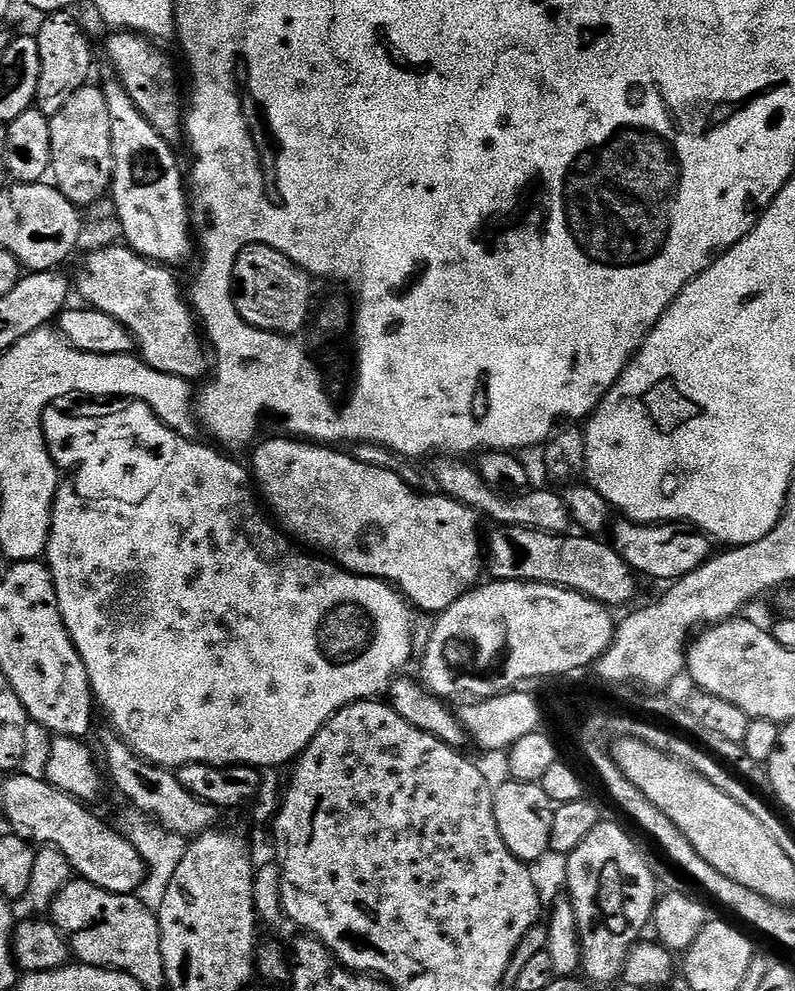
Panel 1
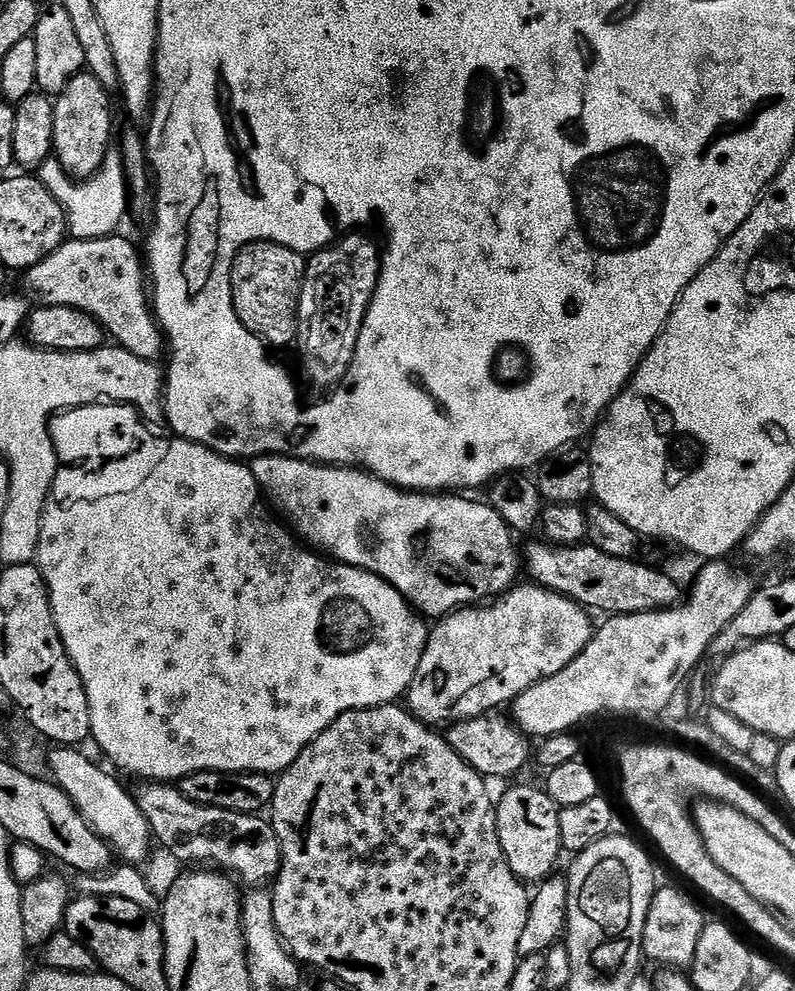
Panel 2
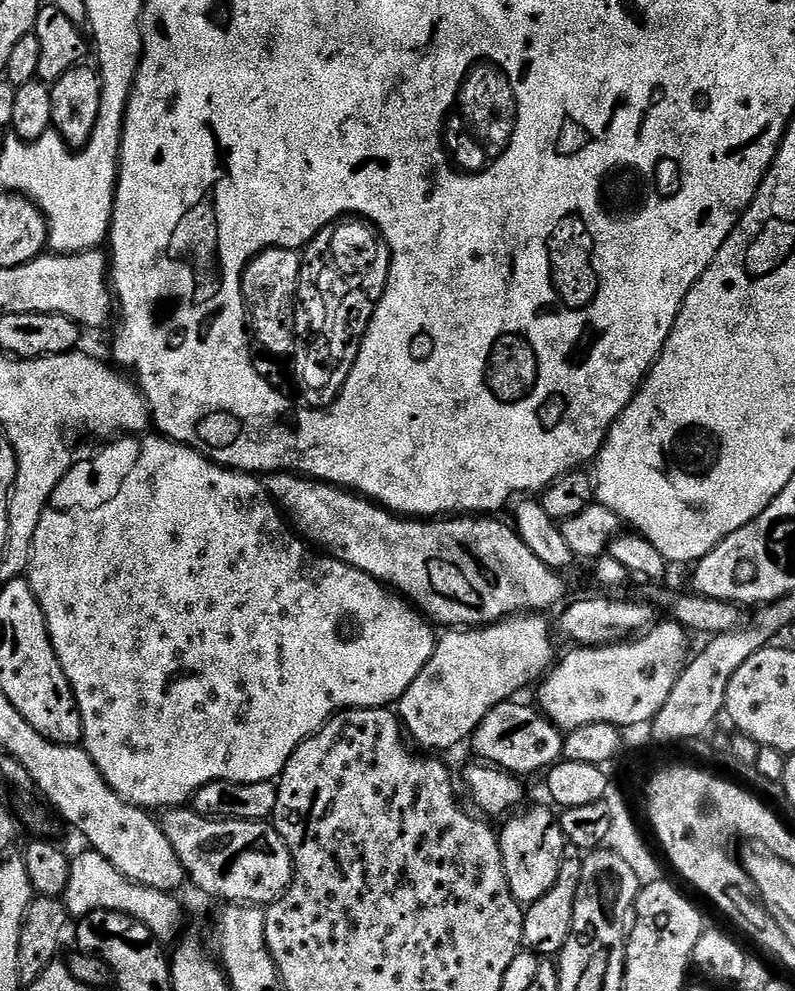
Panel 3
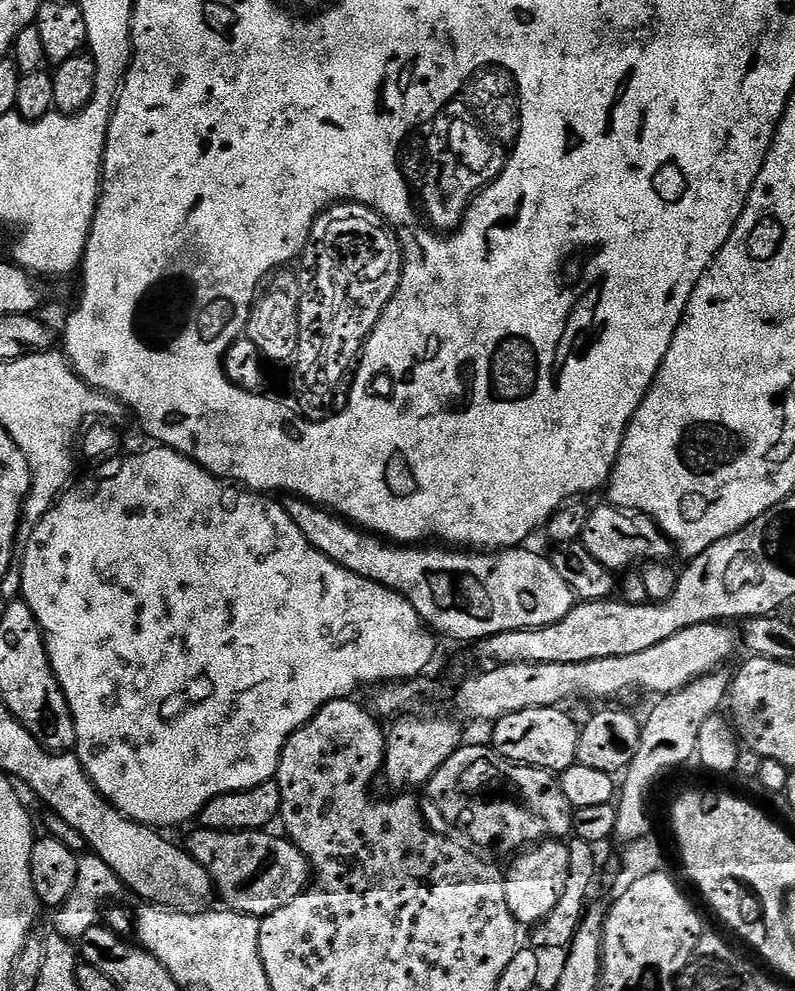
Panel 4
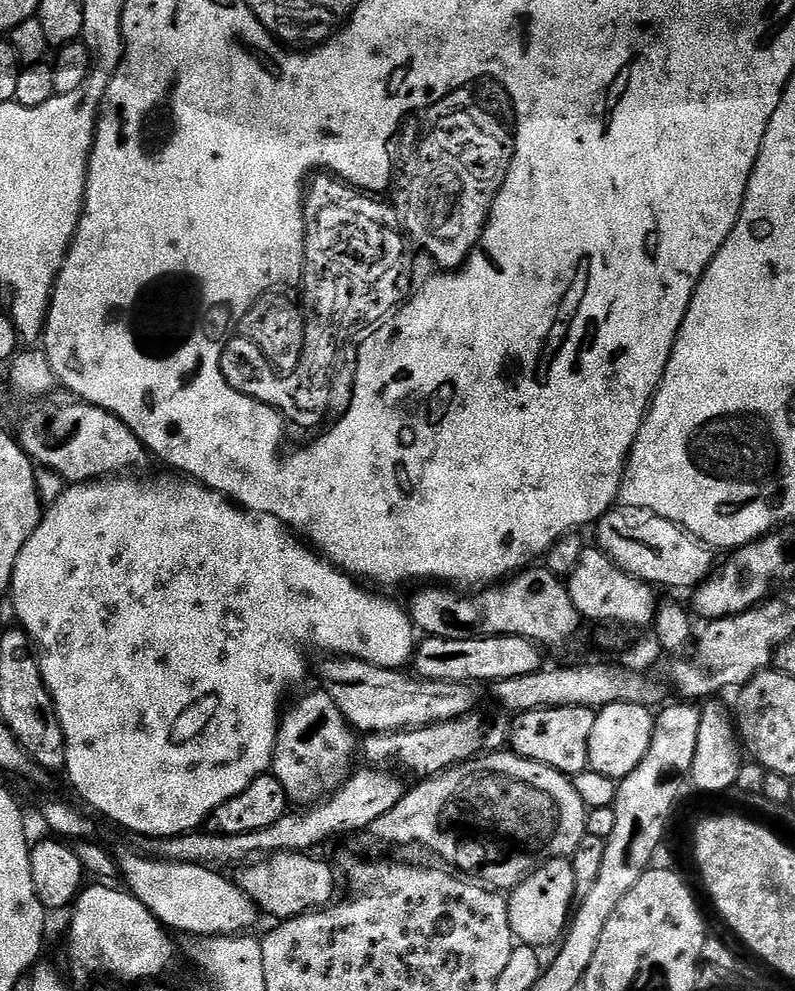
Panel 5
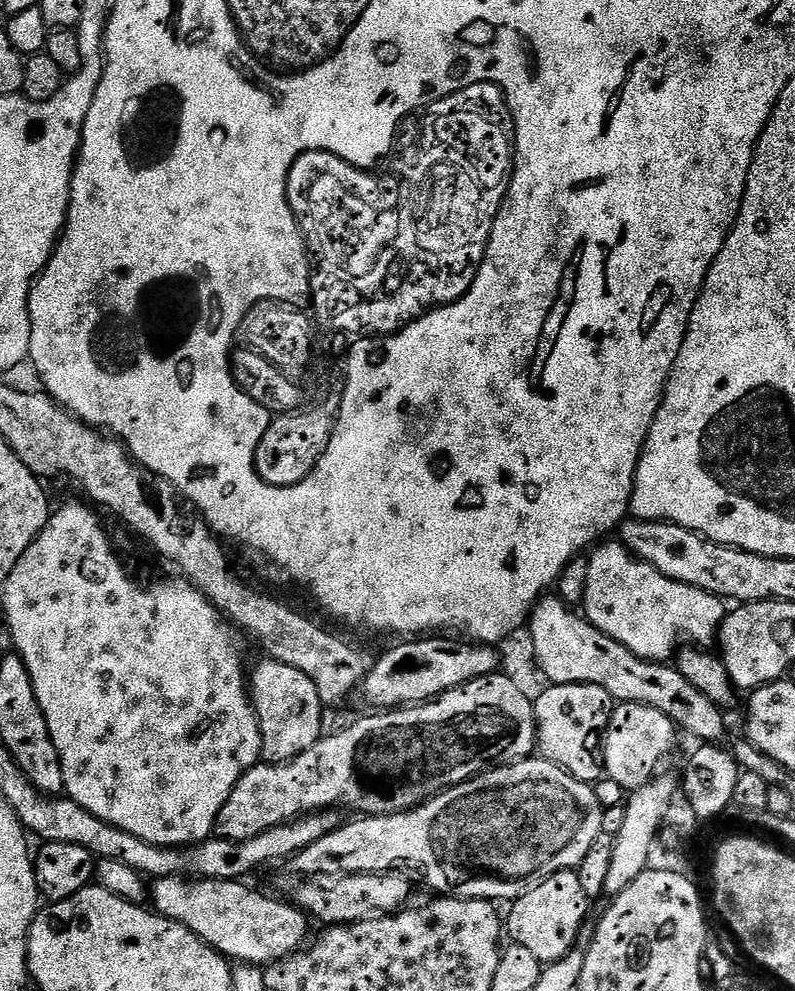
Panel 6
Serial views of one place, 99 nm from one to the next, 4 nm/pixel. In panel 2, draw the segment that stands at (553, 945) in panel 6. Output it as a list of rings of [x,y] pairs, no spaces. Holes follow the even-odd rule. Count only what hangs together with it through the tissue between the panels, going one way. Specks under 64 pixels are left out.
[[[520,784],[517,788],[506,789],[501,796],[499,793],[496,800],[496,829],[506,862],[510,862],[510,870],[514,870],[518,879],[543,882],[557,871],[556,859],[562,856],[558,834],[560,810],[561,805],[553,802],[543,787],[531,788],[528,784]]]

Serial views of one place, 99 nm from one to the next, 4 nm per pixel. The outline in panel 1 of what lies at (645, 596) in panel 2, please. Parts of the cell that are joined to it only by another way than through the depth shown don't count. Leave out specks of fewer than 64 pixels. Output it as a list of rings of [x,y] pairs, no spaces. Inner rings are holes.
[[[500,526],[497,532],[486,540],[486,572],[492,580],[521,580],[527,584],[553,584],[559,588],[568,588],[571,592],[580,592],[609,609],[617,610],[628,604],[636,596],[637,573],[625,562],[611,543],[603,544],[603,539],[583,534],[565,534],[551,536],[545,532],[535,532],[533,528],[513,528]]]

